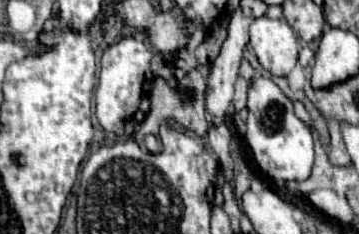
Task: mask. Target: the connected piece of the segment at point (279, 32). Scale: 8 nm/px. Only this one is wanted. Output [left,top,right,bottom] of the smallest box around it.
[250,16,298,76]

